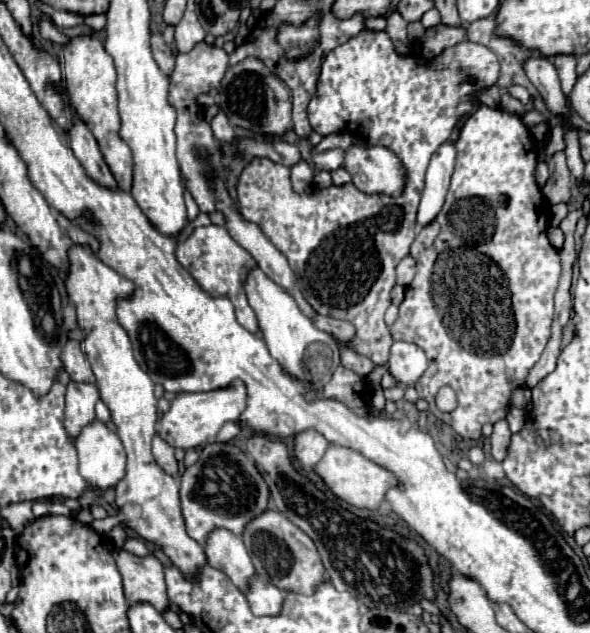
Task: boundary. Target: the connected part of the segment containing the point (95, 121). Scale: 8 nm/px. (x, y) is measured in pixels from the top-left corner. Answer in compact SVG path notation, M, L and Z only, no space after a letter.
M79 35L73 37L59 53L61 61L61 75L65 77L65 89L71 99L71 107L77 111L79 119L91 129L95 135L99 149L115 175L119 189L131 189L131 149L119 137L119 113L117 113L117 93L115 93L115 63L107 55L103 43L95 37Z

